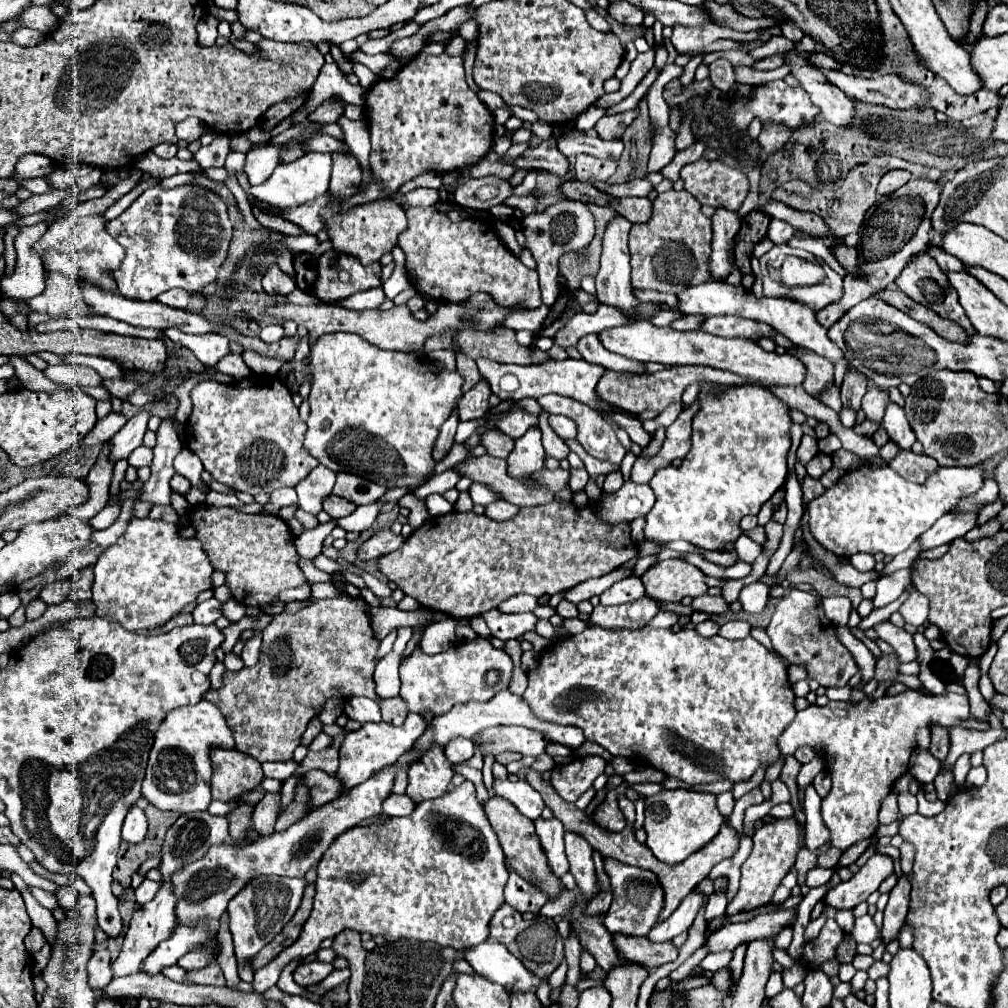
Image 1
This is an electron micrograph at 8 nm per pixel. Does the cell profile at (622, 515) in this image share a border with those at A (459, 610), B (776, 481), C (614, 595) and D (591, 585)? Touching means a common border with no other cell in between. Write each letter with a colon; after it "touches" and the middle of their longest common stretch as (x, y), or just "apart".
A: touches (604, 521)
B: touches (654, 501)
C: apart
D: apart

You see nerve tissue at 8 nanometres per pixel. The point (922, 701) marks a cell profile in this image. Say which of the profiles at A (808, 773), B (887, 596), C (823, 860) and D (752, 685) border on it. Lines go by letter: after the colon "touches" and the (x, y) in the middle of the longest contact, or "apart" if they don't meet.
A: touches (822, 758)
B: apart
C: touches (837, 848)
D: touches (781, 734)

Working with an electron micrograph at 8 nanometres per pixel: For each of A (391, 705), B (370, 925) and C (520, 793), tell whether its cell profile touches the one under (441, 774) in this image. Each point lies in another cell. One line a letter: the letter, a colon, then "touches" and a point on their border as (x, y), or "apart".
A: apart
B: touches (431, 798)
C: apart

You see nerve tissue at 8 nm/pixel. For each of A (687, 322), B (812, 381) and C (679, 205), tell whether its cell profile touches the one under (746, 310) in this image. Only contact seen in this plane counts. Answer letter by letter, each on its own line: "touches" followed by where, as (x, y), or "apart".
A: touches (696, 314)
B: touches (815, 353)
C: touches (695, 285)

